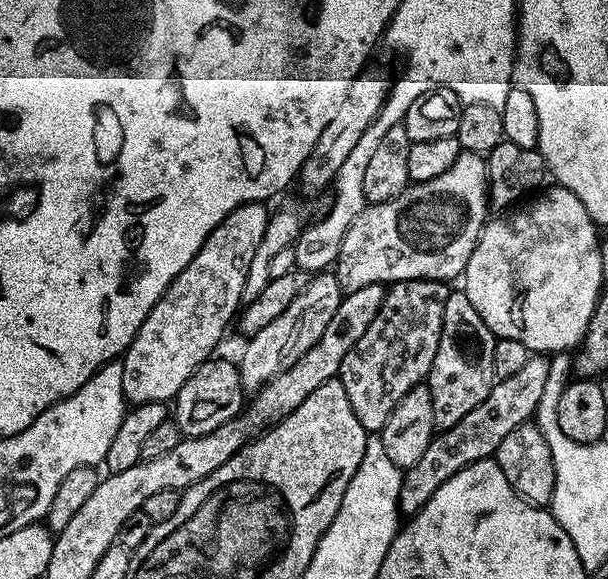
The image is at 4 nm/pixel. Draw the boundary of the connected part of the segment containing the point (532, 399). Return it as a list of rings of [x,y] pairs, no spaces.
[[[533,354],[518,373],[496,379],[489,396],[462,421],[433,434],[430,445],[426,445],[426,453],[422,453],[422,458],[414,461],[414,465],[407,467],[402,474],[402,489],[398,489],[401,516],[417,515],[422,505],[426,505],[426,501],[430,501],[430,497],[434,497],[434,493],[438,493],[438,489],[454,477],[454,473],[466,469],[466,465],[474,465],[474,461],[493,458],[503,439],[513,429],[518,429],[518,425],[529,422],[535,416],[538,405],[546,398],[548,378],[552,375],[552,367],[544,359],[547,358],[543,354]]]

